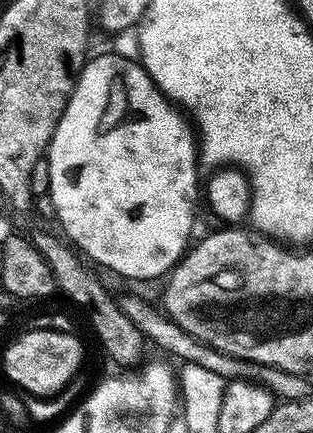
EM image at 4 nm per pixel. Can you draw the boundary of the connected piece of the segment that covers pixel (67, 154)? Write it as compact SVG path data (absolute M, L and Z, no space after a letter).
M102 53L99 57L91 56L87 60L78 77L76 87L68 99L68 107L64 107L64 115L50 140L48 160L50 162L48 196L54 205L54 217L62 224L62 229L66 232L65 240L83 258L89 259L95 266L103 265L104 268L111 269L122 277L131 277L134 281L150 281L153 277L165 278L170 270L182 260L191 244L190 232L194 229L194 204L200 201L200 181L198 185L200 161L196 156L196 133L188 124L187 118L154 86L154 81L137 60L129 61L118 53Z

